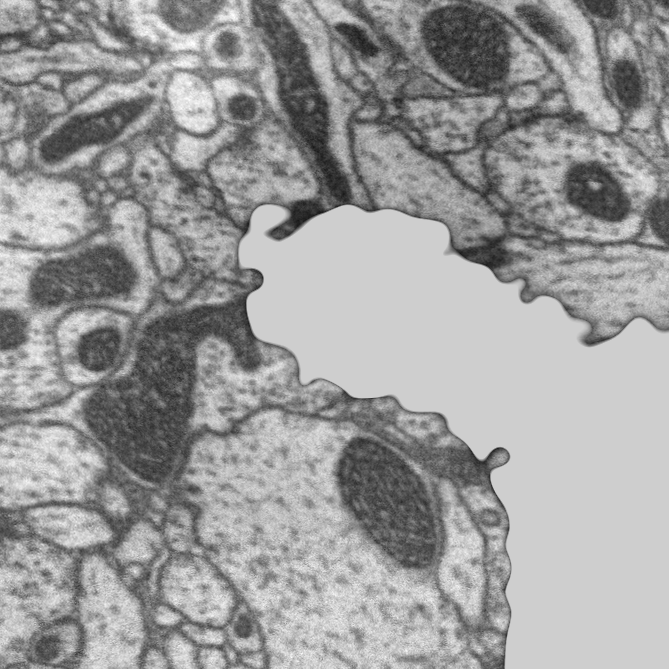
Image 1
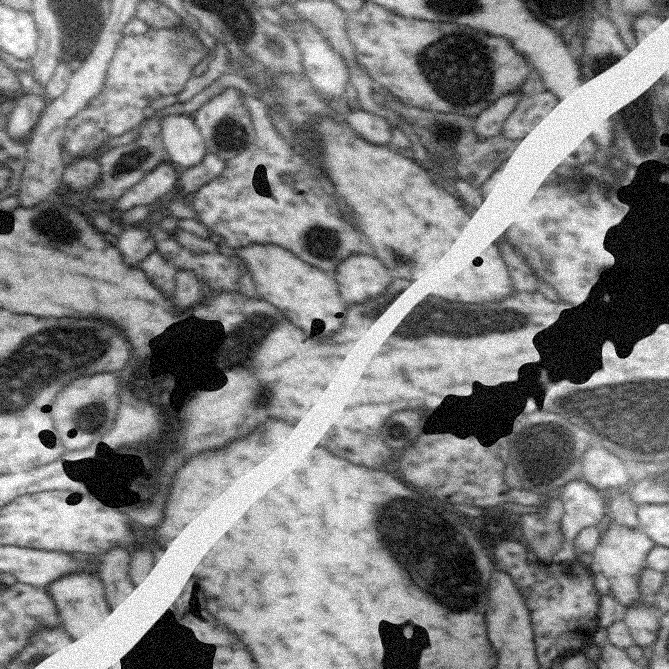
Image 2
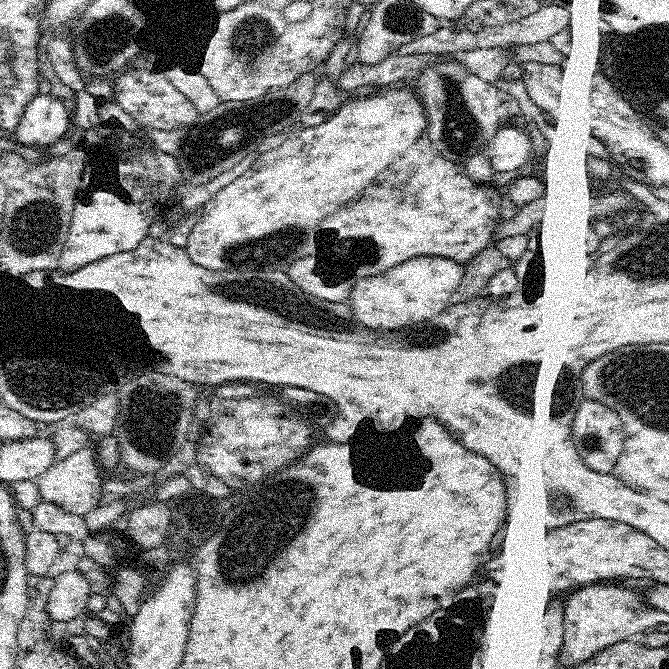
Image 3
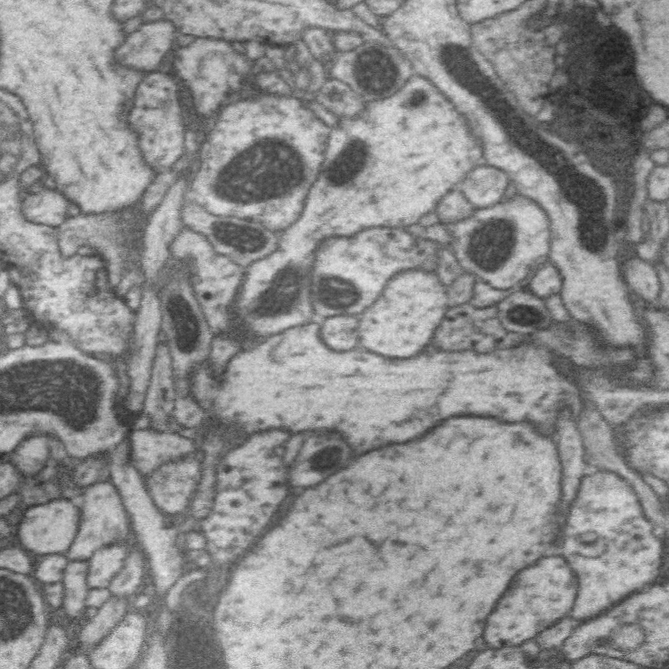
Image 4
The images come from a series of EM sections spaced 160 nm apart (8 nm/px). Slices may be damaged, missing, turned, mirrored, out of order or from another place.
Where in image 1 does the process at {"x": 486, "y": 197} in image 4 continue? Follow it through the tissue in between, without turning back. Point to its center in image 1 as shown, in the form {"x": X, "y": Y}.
{"x": 192, "y": 103}

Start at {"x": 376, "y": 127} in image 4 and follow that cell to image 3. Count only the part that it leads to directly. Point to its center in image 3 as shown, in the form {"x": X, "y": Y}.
{"x": 262, "y": 217}

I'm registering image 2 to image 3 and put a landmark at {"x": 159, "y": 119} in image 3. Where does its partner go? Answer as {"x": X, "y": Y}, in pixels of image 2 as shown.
{"x": 570, "y": 166}

